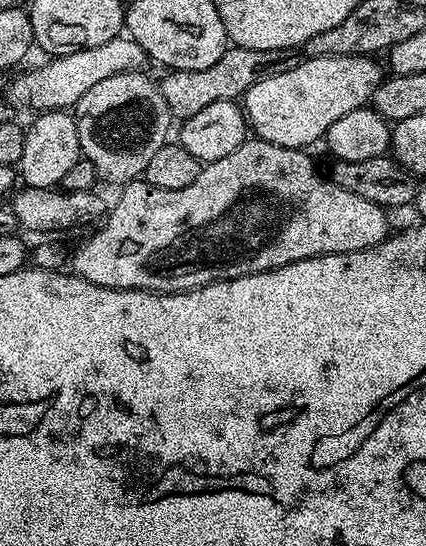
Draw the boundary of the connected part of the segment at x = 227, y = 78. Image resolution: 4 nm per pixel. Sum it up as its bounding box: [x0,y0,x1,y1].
[159,46,298,118]

